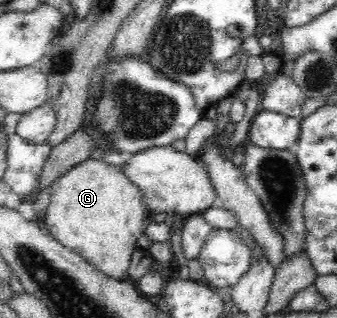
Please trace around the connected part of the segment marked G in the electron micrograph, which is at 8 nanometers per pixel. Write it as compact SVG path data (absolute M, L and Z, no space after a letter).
M89 158L50 186L51 198L45 224L48 234L65 248L82 256L97 271L114 280L128 272L133 248L145 227L142 192L129 180L122 167Z

